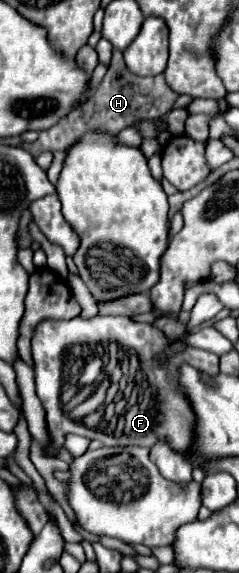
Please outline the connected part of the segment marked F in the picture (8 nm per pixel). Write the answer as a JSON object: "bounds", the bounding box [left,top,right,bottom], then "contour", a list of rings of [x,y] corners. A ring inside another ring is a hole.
{"bounds":[32,315,218,455],"contour":[[[96,315],[92,319],[74,317],[72,321],[40,321],[40,325],[36,325],[36,333],[32,335],[34,383],[36,383],[36,395],[46,411],[46,425],[54,447],[62,449],[66,435],[72,433],[88,439],[98,439],[104,445],[152,447],[156,441],[166,439],[174,451],[184,455],[194,439],[194,413],[184,393],[176,387],[176,367],[180,363],[190,363],[202,373],[218,375],[218,355],[208,353],[204,349],[188,347],[184,353],[164,359],[162,351],[166,345],[170,345],[170,341],[156,327],[148,323],[134,323],[128,317]],[[106,343],[118,343],[122,349],[134,349],[138,353],[138,363],[134,365],[128,377],[122,377],[126,381],[118,383],[116,393],[106,393],[110,397],[102,407],[104,409],[102,423],[98,423],[98,429],[92,429],[82,423],[70,421],[60,407],[62,359],[66,349],[70,349],[72,345],[106,345]],[[140,393],[150,393],[150,397]]]}

